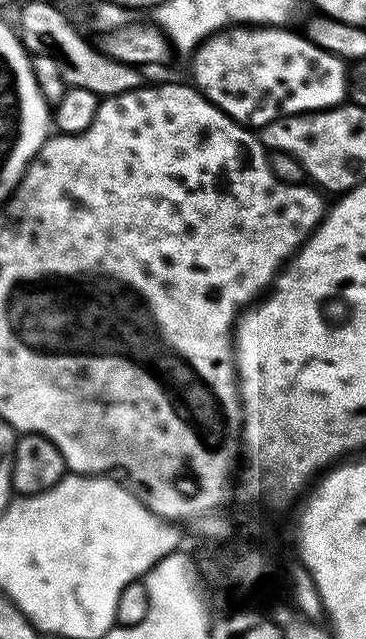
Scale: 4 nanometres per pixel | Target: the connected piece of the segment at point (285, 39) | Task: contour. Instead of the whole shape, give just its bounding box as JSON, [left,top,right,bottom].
[192,26,348,130]

